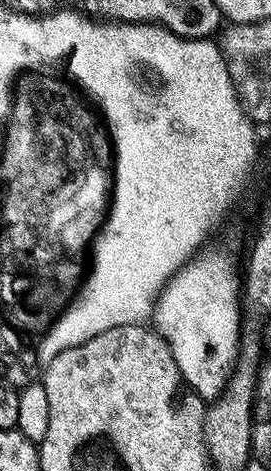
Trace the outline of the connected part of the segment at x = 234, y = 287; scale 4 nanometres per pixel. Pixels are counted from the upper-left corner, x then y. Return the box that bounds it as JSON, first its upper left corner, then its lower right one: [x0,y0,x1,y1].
[151,246,243,402]

